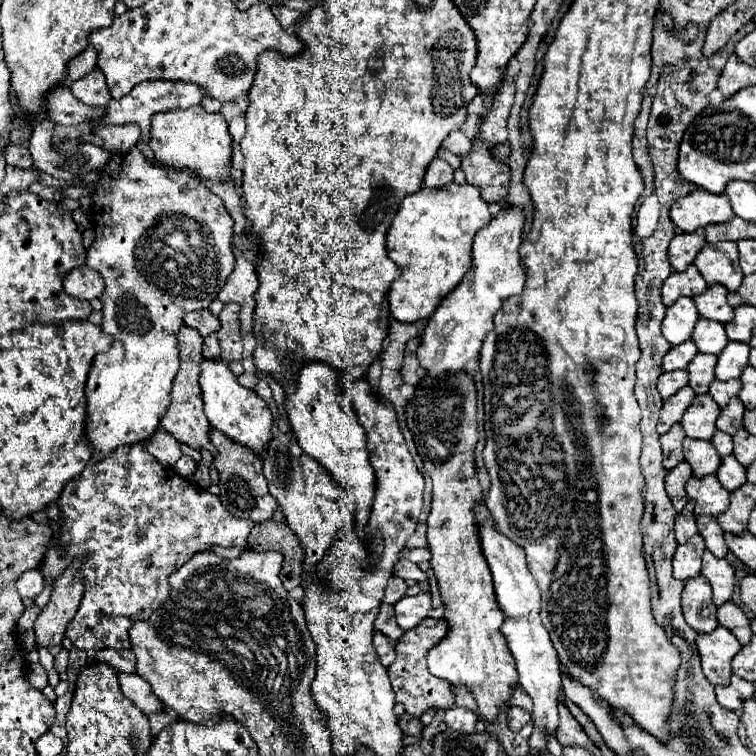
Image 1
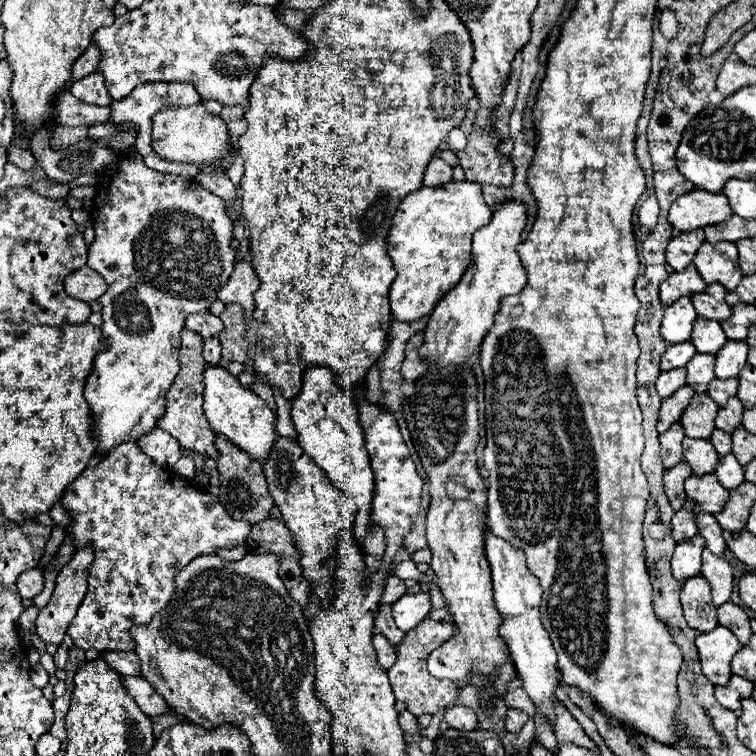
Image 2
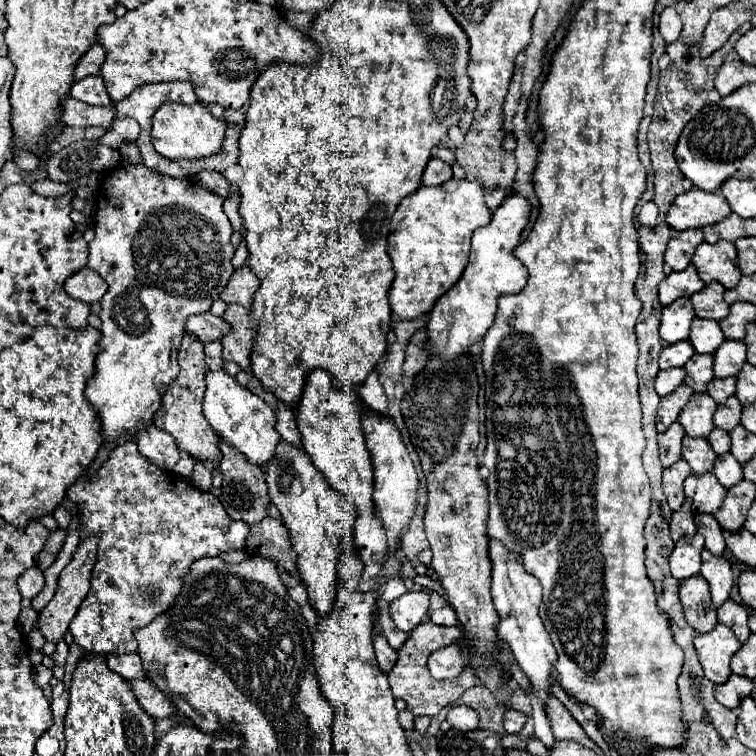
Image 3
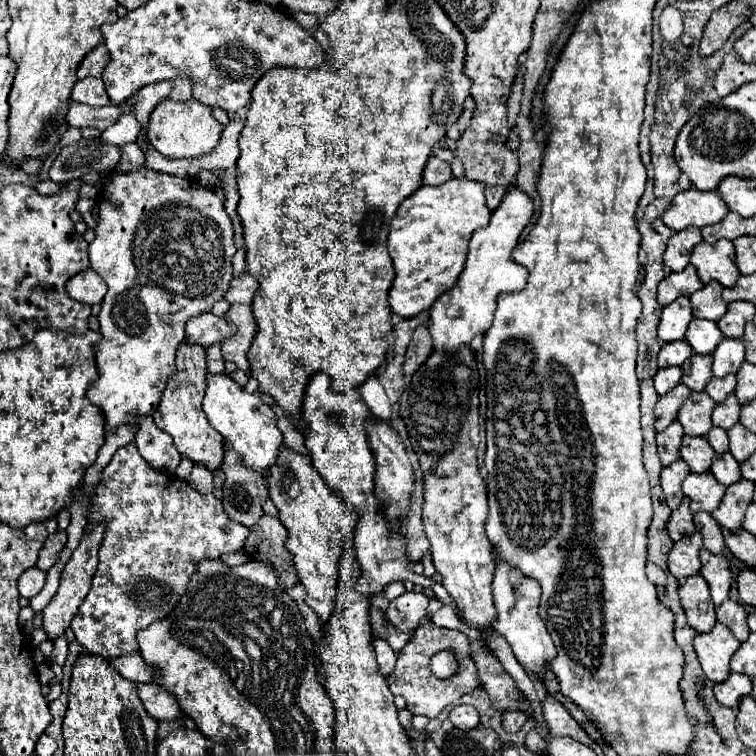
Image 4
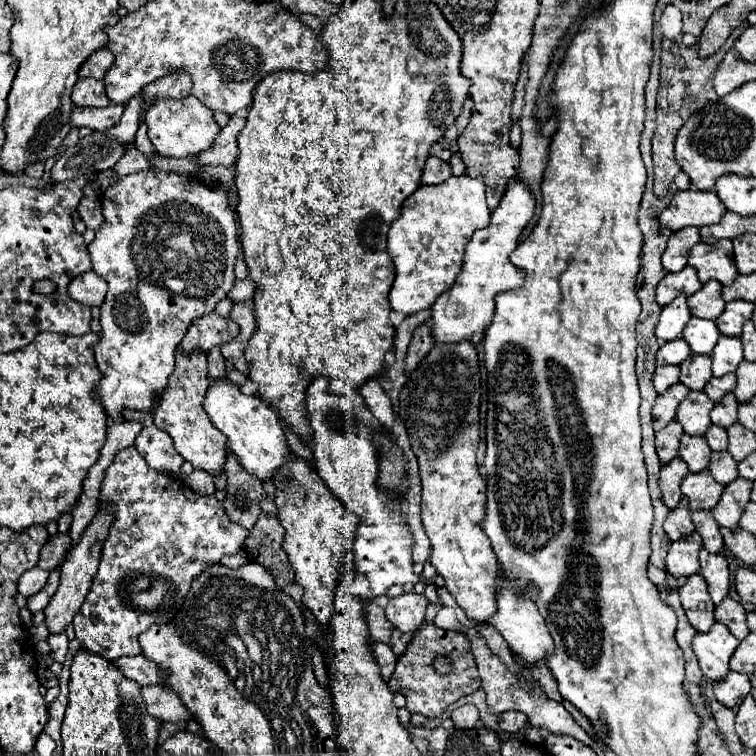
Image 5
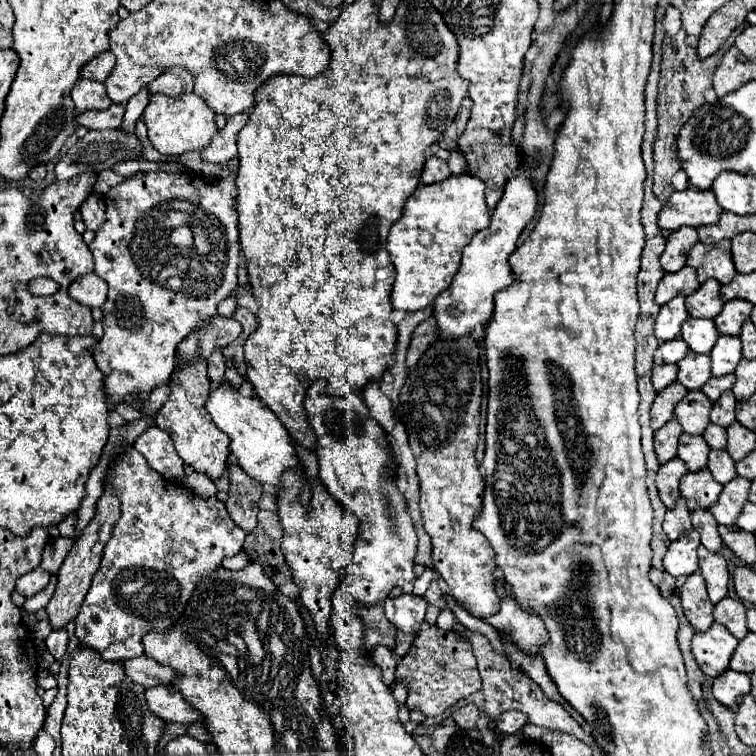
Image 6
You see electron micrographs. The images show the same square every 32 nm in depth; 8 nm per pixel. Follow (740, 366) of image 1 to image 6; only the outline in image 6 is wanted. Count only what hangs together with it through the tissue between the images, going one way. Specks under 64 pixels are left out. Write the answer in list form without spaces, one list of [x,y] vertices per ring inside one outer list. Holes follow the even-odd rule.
[[[720,336],[710,352],[712,376],[732,374],[742,358],[742,346],[738,336]]]

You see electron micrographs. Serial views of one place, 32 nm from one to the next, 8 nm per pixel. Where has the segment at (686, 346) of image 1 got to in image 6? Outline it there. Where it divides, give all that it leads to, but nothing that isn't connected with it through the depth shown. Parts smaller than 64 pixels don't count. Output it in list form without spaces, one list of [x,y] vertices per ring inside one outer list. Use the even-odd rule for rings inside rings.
[[[682,338],[662,342],[654,352],[654,364],[676,364],[686,354],[688,354],[688,346],[684,344]]]

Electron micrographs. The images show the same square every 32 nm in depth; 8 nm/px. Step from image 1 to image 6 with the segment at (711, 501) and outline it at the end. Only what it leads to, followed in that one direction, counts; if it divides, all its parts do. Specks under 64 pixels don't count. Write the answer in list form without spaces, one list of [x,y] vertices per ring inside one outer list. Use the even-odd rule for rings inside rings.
[[[702,468],[698,472],[688,472],[686,476],[682,476],[680,492],[686,498],[688,510],[710,508],[718,500],[722,492],[722,484],[716,484],[708,468]]]

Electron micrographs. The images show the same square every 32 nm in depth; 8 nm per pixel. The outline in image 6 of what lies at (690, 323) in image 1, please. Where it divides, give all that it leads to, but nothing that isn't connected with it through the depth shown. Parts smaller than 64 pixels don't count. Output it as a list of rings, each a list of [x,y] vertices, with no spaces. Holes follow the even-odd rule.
[[[676,296],[674,300],[666,302],[656,318],[654,324],[654,334],[660,342],[666,340],[674,340],[676,336],[680,336],[680,328],[684,324],[684,320],[688,318],[686,306],[684,306],[684,296]]]

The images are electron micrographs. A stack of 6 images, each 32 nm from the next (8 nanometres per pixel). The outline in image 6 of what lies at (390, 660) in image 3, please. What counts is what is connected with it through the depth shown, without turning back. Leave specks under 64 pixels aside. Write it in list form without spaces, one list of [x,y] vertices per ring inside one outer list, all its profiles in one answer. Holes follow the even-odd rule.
[[[376,646],[370,660],[374,666],[382,670],[382,680],[390,686],[394,682],[394,670],[396,670],[396,660],[394,660],[392,650],[388,650],[386,646]]]

